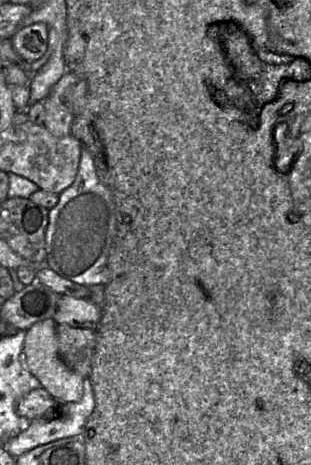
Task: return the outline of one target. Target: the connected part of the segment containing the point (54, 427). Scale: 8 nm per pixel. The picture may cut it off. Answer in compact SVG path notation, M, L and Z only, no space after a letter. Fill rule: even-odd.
M83 380L83 395L77 402L59 403L61 411L52 417L31 420L18 437L42 437L41 443L33 448L64 438L82 437L85 424L95 407L93 388L90 380Z

